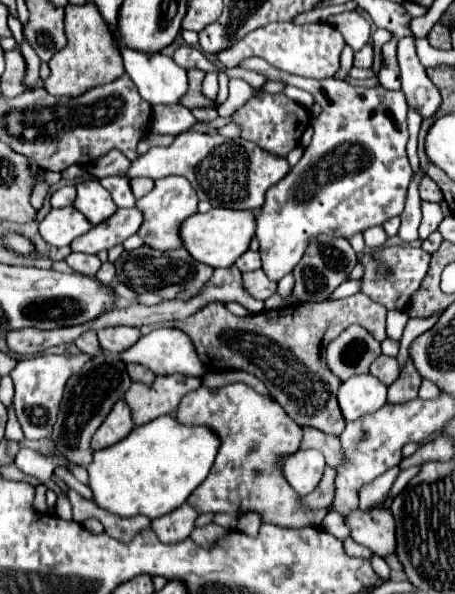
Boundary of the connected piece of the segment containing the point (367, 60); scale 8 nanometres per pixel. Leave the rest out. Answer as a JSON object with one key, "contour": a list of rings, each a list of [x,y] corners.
{"contour":[[[367,44],[359,52],[355,52],[353,66],[357,66],[357,68],[369,68],[369,66],[373,66],[373,46],[371,44]]]}

